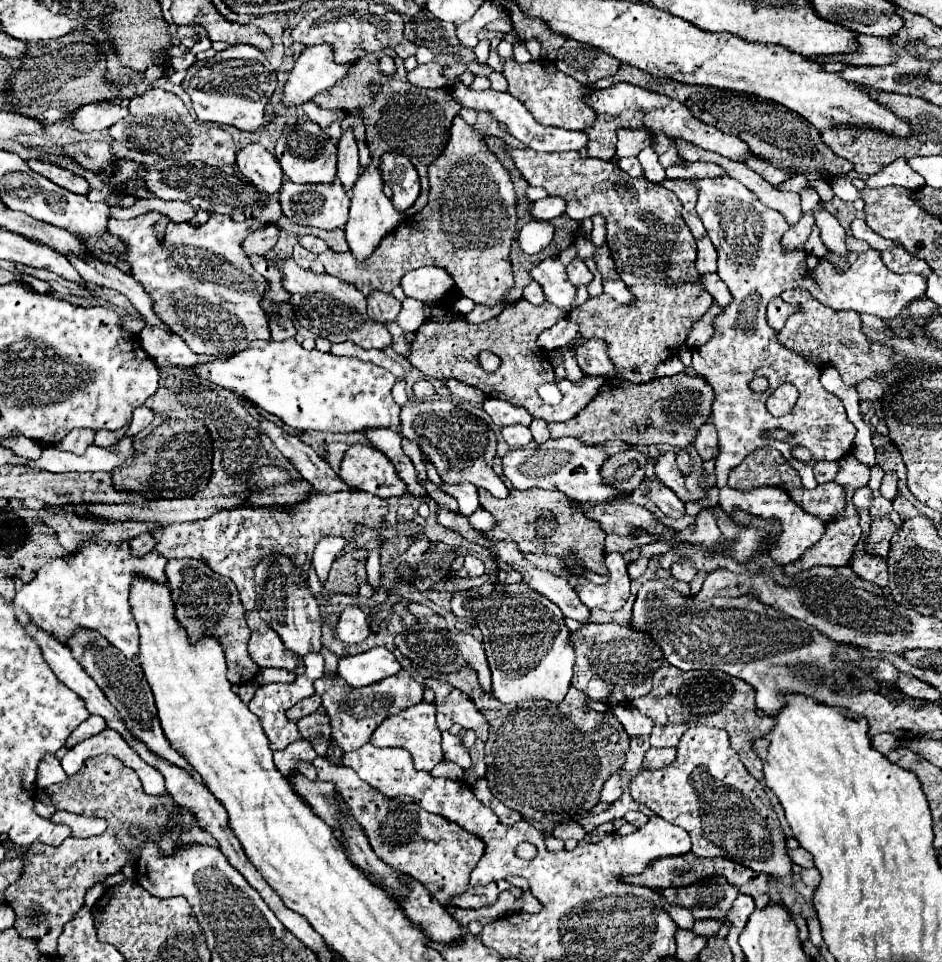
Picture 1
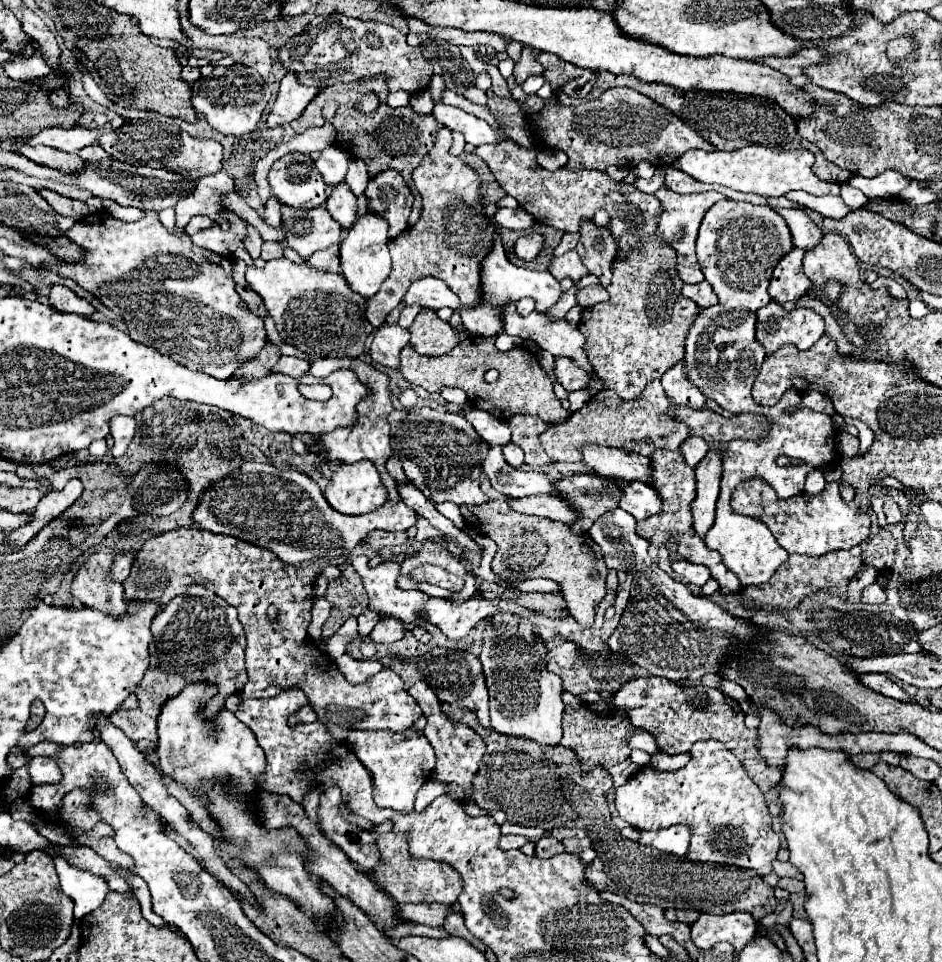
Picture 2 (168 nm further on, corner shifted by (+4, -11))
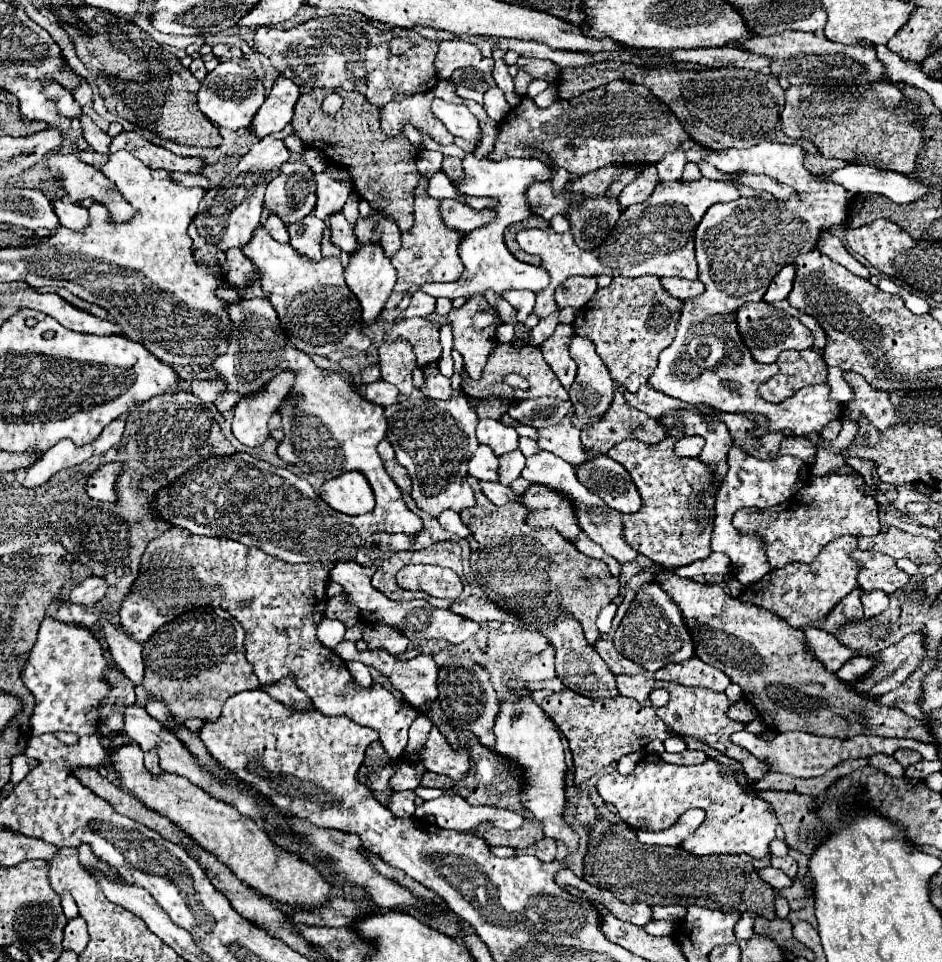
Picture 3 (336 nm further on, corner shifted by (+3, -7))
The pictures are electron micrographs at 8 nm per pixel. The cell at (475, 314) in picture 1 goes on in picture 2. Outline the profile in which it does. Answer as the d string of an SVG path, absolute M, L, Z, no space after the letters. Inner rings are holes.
M424 309L408 331L412 335L410 345L414 351L426 357L442 357L460 343L456 331L430 309Z

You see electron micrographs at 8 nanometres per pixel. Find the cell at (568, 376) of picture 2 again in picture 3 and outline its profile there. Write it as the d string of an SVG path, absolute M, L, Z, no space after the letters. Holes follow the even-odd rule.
M559 323L557 329L553 331L553 335L541 345L545 361L549 363L549 367L559 377L559 381L565 389L571 387L571 383L575 381L575 375L577 375L577 363L571 359L571 355L567 351L567 341L571 335L573 335L573 325Z

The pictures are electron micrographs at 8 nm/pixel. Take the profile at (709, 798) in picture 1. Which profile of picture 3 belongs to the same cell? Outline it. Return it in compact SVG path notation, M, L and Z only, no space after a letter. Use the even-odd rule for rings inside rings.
M647 753L629 775L609 773L597 783L599 795L605 803L617 807L621 819L633 829L661 831L671 827L677 817L691 809L701 807L707 813L707 821L691 837L693 855L751 855L763 859L771 855L769 843L775 839L777 817L773 807L751 791L751 785L737 781L733 767L719 761L705 759L701 765L669 765L659 755Z

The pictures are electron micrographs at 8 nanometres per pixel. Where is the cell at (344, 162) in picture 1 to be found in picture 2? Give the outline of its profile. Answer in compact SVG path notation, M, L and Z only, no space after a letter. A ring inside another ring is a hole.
M340 185L340 189L334 189L328 197L326 203L328 213L332 215L334 221L338 221L338 225L342 229L350 229L354 225L354 221L358 219L358 205L356 205L356 197L352 195L352 191L348 189L348 185Z

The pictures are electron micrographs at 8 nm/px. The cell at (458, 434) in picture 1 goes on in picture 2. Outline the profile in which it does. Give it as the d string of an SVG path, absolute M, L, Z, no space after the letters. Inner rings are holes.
M430 407L394 409L388 415L390 447L402 461L406 477L432 503L452 501L456 505L480 505L486 501L480 491L480 465L488 453L488 445L480 441L476 429L464 415L452 415Z

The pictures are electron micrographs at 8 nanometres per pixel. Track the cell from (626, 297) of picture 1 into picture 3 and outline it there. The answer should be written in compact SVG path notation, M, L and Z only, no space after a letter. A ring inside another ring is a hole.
M569 277L555 291L555 303L559 307L581 309L597 291L595 277Z

